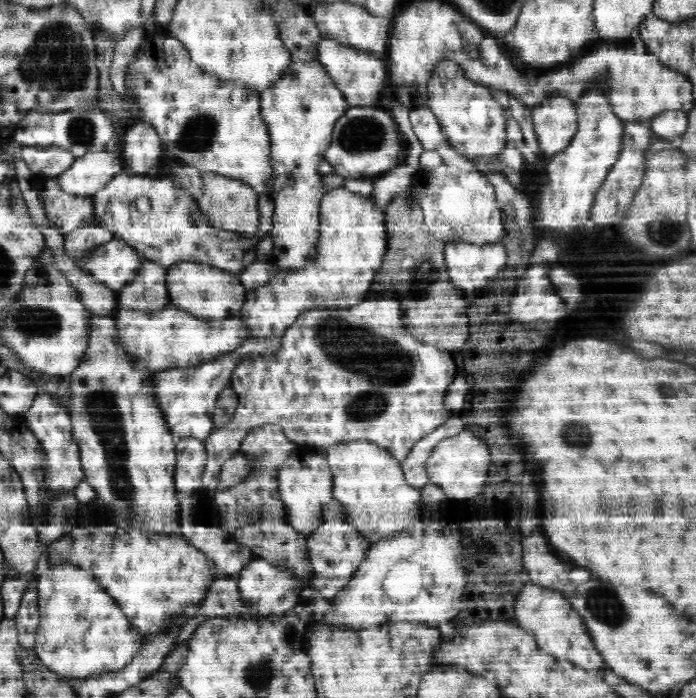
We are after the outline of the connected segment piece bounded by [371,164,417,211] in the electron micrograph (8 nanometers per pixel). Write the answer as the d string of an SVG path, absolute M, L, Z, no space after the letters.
M404 164L400 168L392 169L379 177L374 177L371 198L374 199L376 206L385 211L398 193L403 190L410 190L412 177L416 172Z

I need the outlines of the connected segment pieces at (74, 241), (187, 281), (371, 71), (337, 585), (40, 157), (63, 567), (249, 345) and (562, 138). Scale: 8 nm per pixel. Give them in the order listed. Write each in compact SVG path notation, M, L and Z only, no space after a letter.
M92 212L92 216L84 220L76 230L66 232L64 246L67 253L78 263L82 262L82 252L114 239L114 231L101 225L99 216Z
M174 264L168 268L167 283L172 304L198 318L236 318L244 300L245 286L237 274L206 264Z
M327 37L320 41L318 46L317 62L332 77L337 88L344 92L349 106L368 106L368 104L379 104L378 92L384 90L388 78L387 66L382 58L366 51L364 48L354 48L350 45L338 43Z
M328 500L322 514L322 521L312 534L305 534L306 538L306 563L309 564L309 572L318 574L316 580L308 580L308 586L312 586L318 596L332 598L340 592L340 588L351 580L354 572L362 562L369 545L359 536L359 533L345 523L345 512L339 500Z
M24 146L20 148L21 158L40 182L65 172L77 156L59 146Z
M66 560L64 564L56 562L56 566L48 562L40 571L38 600L41 621L37 628L37 642L32 650L48 668L72 680L98 678L112 674L114 671L121 671L142 650L147 636L127 619L118 602L114 602L115 599L108 594L106 588L101 586L92 571L68 562L70 560Z
M278 337L266 340L248 340L245 339L240 348L230 350L228 354L216 358L214 362L206 362L198 368L170 368L170 370L162 370L162 372L154 372L150 376L152 380L152 392L154 394L154 402L158 406L158 410L162 412L166 426L170 428L172 434L186 438L186 436L194 436L200 440L206 440L206 436L210 434L214 422L212 418L215 411L215 403L218 394L222 388L231 384L232 370L238 364L238 360L242 356L246 356L248 352L264 352L264 350L272 350L278 346Z
M552 98L534 105L531 109L540 150L553 157L567 149L578 128L575 103L566 98Z

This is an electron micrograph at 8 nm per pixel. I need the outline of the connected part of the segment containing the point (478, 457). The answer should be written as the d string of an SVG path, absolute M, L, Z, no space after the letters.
M464 429L454 436L446 436L440 442L436 442L422 465L426 469L428 482L438 485L448 496L470 498L483 490L488 462L490 462L488 445Z

